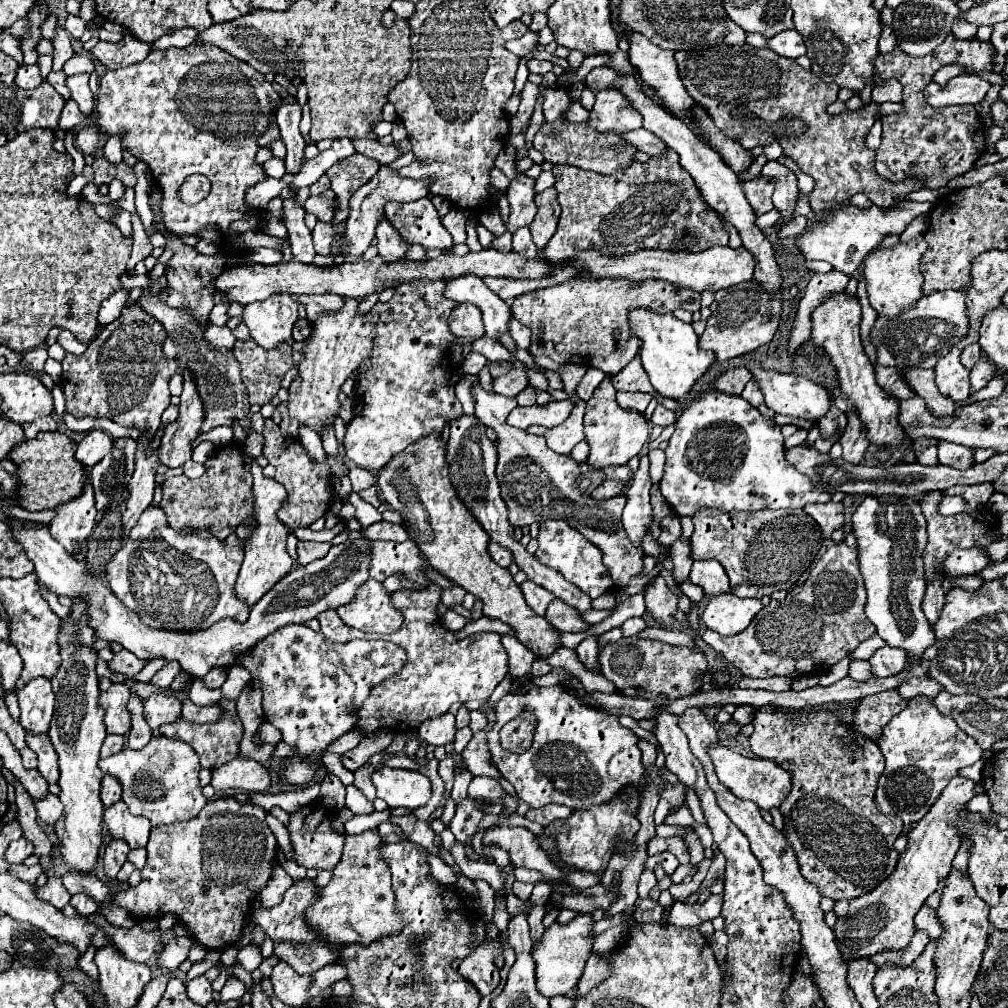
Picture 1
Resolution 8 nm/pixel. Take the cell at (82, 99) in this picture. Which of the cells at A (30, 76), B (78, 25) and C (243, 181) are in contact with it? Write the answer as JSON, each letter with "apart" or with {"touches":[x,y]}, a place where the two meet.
{"A":"apart","B":"apart","C":{"touches":[95,105]}}

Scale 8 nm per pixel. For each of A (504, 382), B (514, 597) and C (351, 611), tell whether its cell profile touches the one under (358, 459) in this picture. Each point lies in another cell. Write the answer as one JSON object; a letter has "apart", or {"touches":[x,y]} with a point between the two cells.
{"A":"apart","B":{"touches":[406,449]},"C":"apart"}

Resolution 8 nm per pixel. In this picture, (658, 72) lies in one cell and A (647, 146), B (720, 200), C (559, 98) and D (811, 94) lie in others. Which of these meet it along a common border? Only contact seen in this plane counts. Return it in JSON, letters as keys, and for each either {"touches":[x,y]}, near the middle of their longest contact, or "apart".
{"A":"apart","B":{"touches":[674,114]},"C":"apart","D":{"touches":[681,79]}}

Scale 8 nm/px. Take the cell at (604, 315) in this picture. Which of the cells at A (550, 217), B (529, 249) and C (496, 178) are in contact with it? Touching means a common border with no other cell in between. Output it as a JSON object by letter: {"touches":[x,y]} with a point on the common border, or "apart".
{"A":"apart","B":"apart","C":"apart"}

